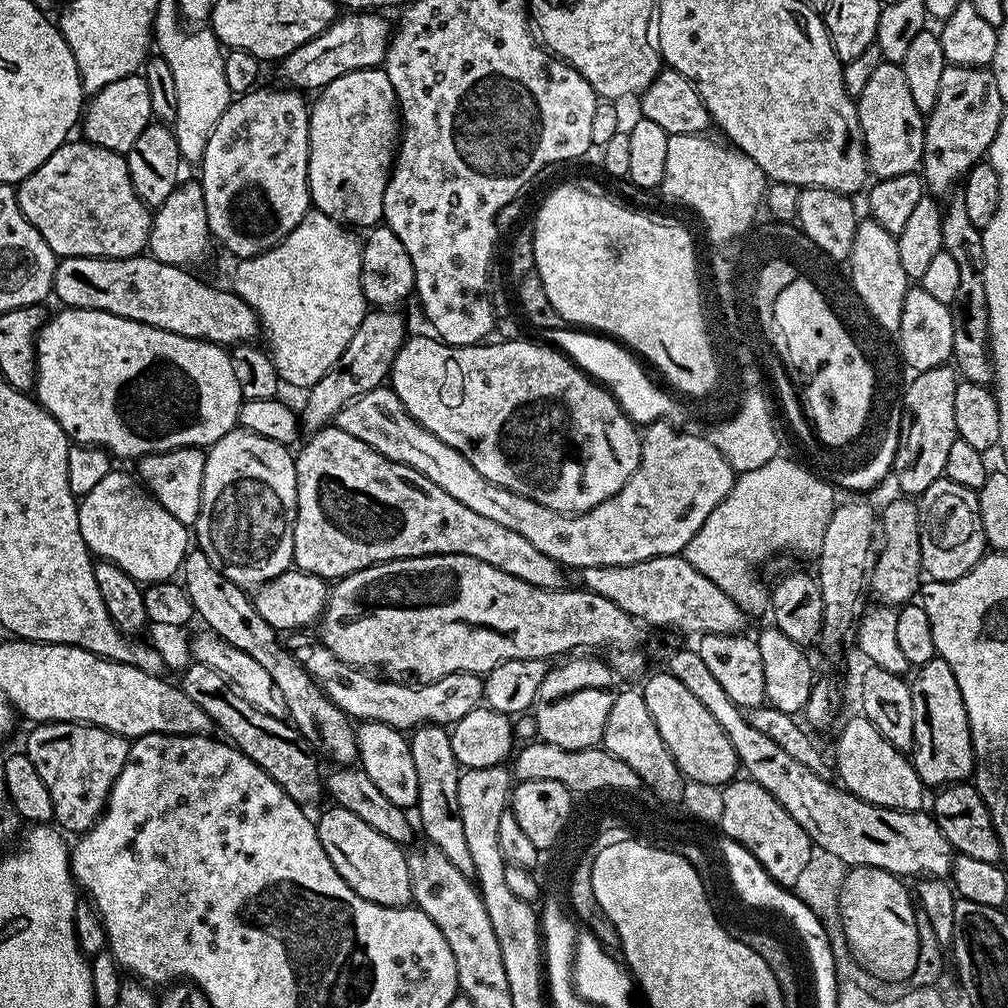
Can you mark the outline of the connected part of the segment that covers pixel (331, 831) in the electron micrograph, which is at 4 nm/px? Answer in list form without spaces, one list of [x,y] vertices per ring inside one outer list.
[[[328,806],[320,820],[318,816],[315,826],[326,858],[334,862],[334,870],[338,870],[354,894],[387,908],[407,908],[413,903],[408,852],[395,840],[386,838],[386,834],[378,834],[374,826],[366,826],[358,814],[335,806]]]

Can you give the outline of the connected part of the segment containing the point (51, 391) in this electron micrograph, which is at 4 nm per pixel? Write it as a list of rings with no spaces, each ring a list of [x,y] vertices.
[[[89,308],[59,309],[56,317],[49,319],[40,329],[36,338],[36,382],[34,385],[35,399],[62,426],[69,441],[76,446],[99,446],[107,450],[113,457],[121,456],[124,460],[139,461],[141,456],[169,452],[175,448],[202,448],[217,444],[226,433],[237,427],[240,419],[240,405],[242,397],[238,381],[234,378],[229,353],[219,344],[212,344],[209,340],[186,338],[182,334],[174,334],[170,330],[155,328],[142,322],[134,322],[130,318],[122,318],[118,314],[110,314],[102,310]]]

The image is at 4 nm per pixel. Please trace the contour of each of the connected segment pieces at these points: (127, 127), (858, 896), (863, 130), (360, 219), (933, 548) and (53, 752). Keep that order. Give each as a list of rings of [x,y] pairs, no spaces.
[[[143,75],[118,78],[118,82],[110,82],[110,86],[91,93],[82,112],[83,139],[111,152],[127,154],[138,139],[138,134],[142,134],[142,130],[146,130],[146,126],[153,123],[153,120],[150,89],[146,87]]]
[[[852,866],[844,873],[840,891],[840,925],[844,931],[847,951],[860,956],[860,960],[864,960],[872,972],[879,976],[889,976],[892,980],[908,976],[908,972],[912,972],[912,964],[918,964],[918,926],[914,922],[917,905],[909,886],[907,888],[904,884],[907,883],[901,877],[881,868]]]
[[[881,62],[878,70],[862,86],[862,94],[856,100],[856,113],[860,123],[860,136],[864,140],[864,153],[868,155],[868,170],[873,177],[885,180],[898,174],[910,174],[921,167],[924,159],[924,121],[925,113],[914,106],[910,95],[910,85],[906,83],[906,74],[899,64]]]
[[[383,67],[363,68],[362,70],[354,70],[350,74],[342,74],[342,78],[334,78],[334,82],[330,82],[330,86],[319,89],[316,98],[316,101],[314,99],[311,101],[308,113],[308,195],[311,203],[314,205],[315,211],[334,218],[342,225],[355,226],[357,229],[364,228],[363,230],[371,229],[373,226],[379,225],[384,219],[386,186],[392,171],[394,157],[398,151],[398,141],[402,135],[402,121],[394,94],[394,86],[390,86],[390,78],[384,72]]]
[[[941,478],[918,497],[920,505],[920,567],[933,580],[962,578],[986,554],[988,543],[982,530],[980,498],[973,489]]]
[[[40,722],[33,728],[36,729],[28,736],[26,751],[30,762],[34,762],[34,770],[38,770],[42,782],[46,782],[46,790],[50,790],[50,802],[52,803],[55,823],[60,823],[61,826],[59,825],[59,827],[65,833],[83,834],[94,827],[96,819],[100,817],[100,813],[104,810],[108,795],[112,792],[114,782],[128,757],[129,741],[125,737],[93,724]]]

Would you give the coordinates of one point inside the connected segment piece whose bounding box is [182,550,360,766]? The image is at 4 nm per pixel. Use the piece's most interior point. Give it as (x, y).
(227, 609)

